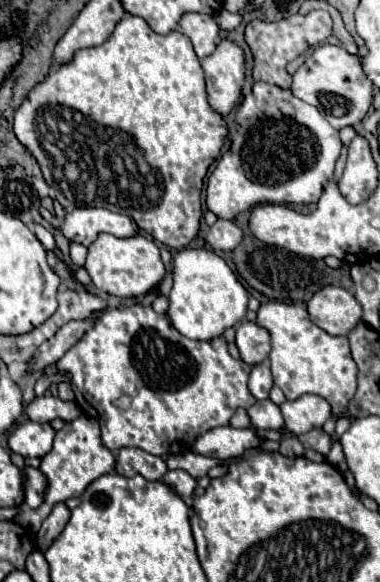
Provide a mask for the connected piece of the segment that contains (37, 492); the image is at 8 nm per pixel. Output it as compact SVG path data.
M28 467L26 475L28 475L28 481L26 481L26 505L28 507L40 507L42 505L44 487L46 487L46 479L34 467Z

